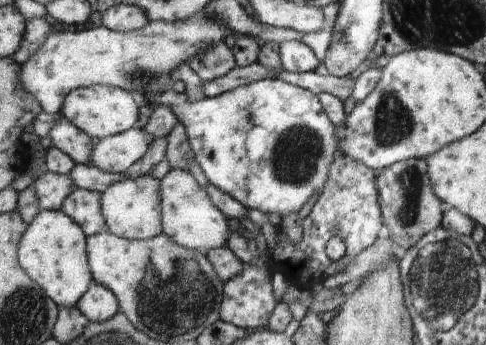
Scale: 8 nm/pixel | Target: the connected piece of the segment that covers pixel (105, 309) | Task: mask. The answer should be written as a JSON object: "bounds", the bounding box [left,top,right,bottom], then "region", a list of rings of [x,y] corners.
{"bounds":[76,282,120,323],"region":[[[91,282],[88,290],[79,298],[76,306],[89,321],[99,323],[112,319],[120,310],[120,302],[111,289]]]}

